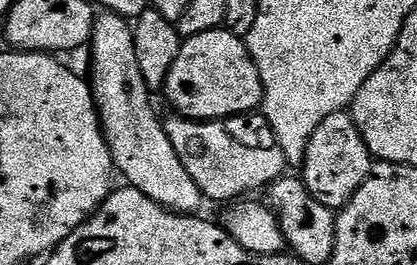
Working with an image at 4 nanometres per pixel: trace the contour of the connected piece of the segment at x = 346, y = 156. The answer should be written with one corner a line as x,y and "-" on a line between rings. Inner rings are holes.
348,112
332,113
315,127
315,135
311,135
309,145
305,148
305,160
303,162
303,180
307,191
323,207
339,211
363,187
363,183
373,172
375,158
369,152
367,143
363,135
357,130
357,125
353,122
352,116

